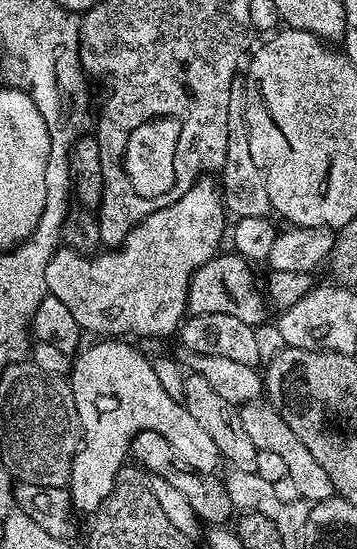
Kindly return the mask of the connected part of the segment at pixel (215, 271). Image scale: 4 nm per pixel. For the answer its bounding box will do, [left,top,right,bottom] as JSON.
[187,252,269,327]

